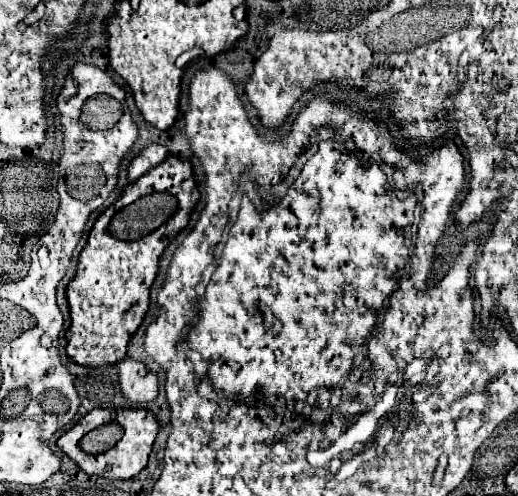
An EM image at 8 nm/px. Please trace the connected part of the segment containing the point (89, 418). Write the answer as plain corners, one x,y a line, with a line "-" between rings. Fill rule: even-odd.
96,408
96,410
88,412
84,418
80,418
80,422
78,422
72,430
68,430
64,436
58,438
58,446
60,446
86,474
106,476
106,478
132,478
132,476
136,476
140,470
144,470
146,464
148,464
148,456
150,456
150,452
152,452
152,444
154,444
156,434
158,434
158,420
156,420
154,412
150,412
150,410
130,410
130,408
128,408
128,410
126,410
126,408
118,410
118,412
114,414
114,420
124,428
124,436
122,436
122,440
120,440
114,448
110,448
110,450
104,452
104,454
86,454
86,452
82,452
82,448
80,448
80,438
82,438
84,434
88,434
90,430
94,430
94,428
98,428
98,426
110,422
110,410
108,410
108,408

